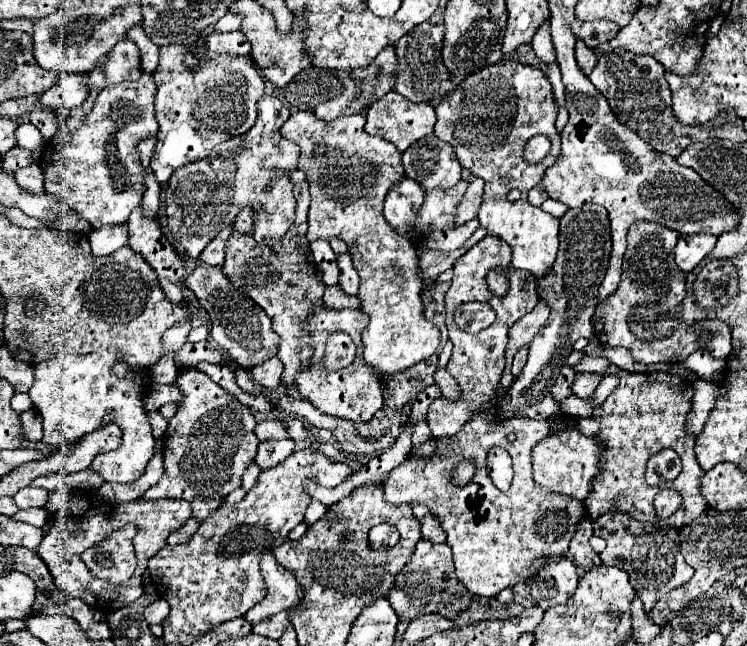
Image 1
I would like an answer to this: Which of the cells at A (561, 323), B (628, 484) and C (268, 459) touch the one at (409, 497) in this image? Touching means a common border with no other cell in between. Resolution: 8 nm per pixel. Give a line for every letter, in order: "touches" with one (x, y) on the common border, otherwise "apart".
A: touches (515, 414)
B: touches (585, 508)
C: apart

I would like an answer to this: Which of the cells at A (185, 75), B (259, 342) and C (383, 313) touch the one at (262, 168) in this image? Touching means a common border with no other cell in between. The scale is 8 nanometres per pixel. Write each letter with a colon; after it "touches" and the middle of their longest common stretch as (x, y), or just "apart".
A: touches (190, 163)
B: touches (207, 263)
C: touches (290, 140)

